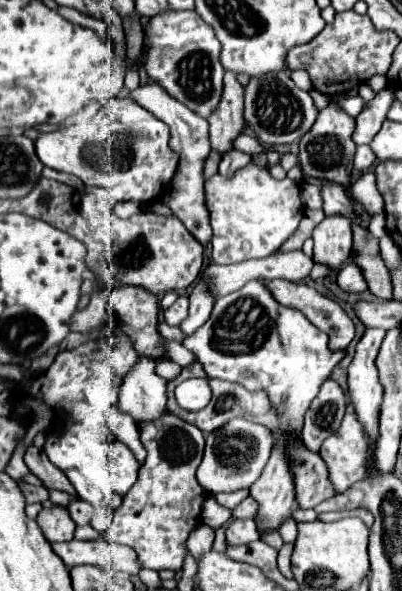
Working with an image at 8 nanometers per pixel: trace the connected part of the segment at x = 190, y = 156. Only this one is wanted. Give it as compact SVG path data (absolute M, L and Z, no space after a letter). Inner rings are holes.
M148 82L144 88L136 88L130 92L130 98L138 102L142 108L152 112L158 120L166 122L170 126L170 148L180 154L180 164L176 170L176 176L164 196L164 204L170 208L170 212L186 226L186 230L202 244L206 246L212 238L212 228L208 222L206 206L202 206L202 182L204 182L204 162L212 150L210 146L210 134L208 134L208 120L194 114L190 108L186 108L182 102L170 98L158 84Z

